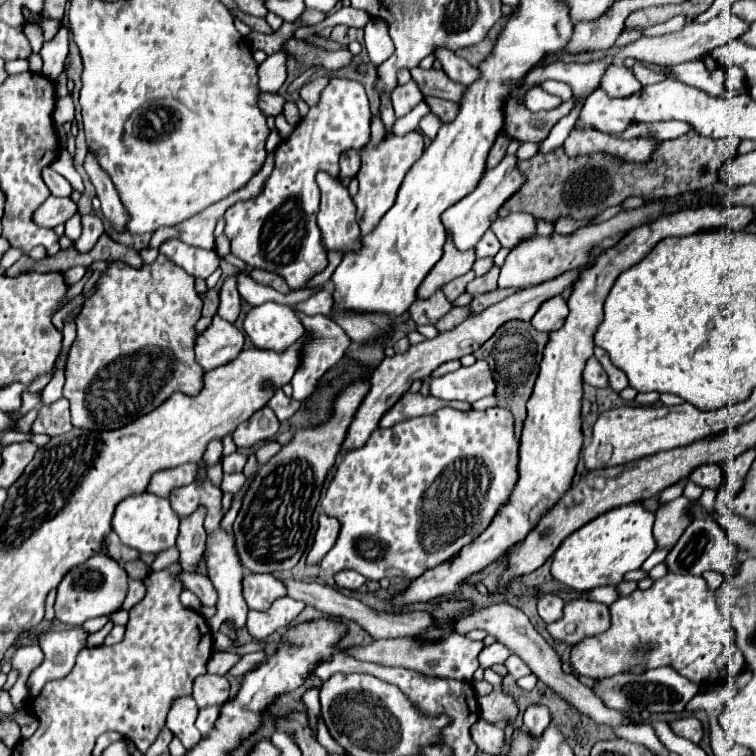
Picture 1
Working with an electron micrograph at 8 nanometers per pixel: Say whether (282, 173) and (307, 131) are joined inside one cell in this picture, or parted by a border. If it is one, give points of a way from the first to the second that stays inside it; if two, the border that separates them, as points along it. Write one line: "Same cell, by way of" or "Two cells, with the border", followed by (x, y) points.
Same cell, by way of (301, 167)

